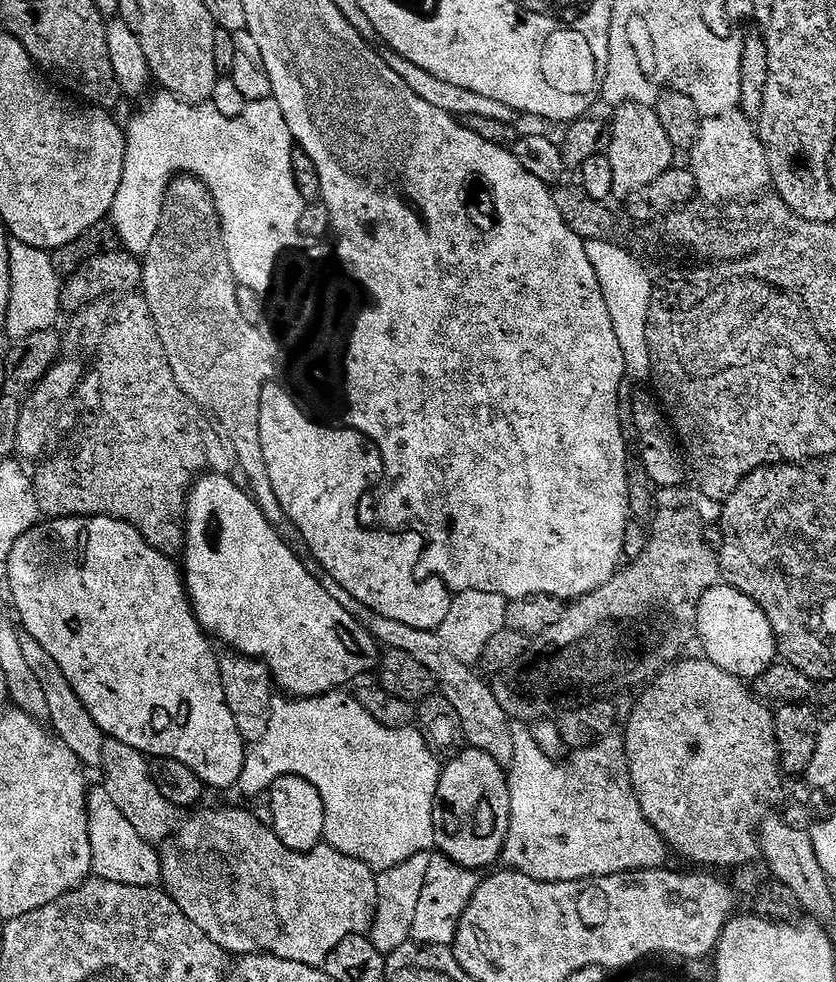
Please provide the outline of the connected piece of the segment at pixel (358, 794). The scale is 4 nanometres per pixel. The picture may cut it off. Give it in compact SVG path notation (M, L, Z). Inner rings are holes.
M337 690L321 696L273 699L266 734L247 749L238 792L263 797L273 782L284 775L304 778L318 790L325 806L323 843L350 858L360 859L373 870L383 870L392 866L392 790L408 800L410 758L428 758L430 754L426 754L428 747L419 728L388 728L371 717L355 695L346 693Z

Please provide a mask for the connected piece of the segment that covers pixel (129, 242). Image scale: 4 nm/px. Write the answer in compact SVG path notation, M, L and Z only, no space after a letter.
M159 95L126 124L128 145L124 155L122 182L110 213L117 238L133 256L143 257L160 225L164 213L164 191L172 183L174 174L198 174L198 179L208 188L212 201L216 203L224 237L224 253L237 285L249 287L250 290L266 288L272 256L285 242L288 230L300 228L300 215L304 212L304 196L292 173L294 141L282 110L271 98L253 100L242 115L226 118L218 114L211 103L187 104L177 96Z

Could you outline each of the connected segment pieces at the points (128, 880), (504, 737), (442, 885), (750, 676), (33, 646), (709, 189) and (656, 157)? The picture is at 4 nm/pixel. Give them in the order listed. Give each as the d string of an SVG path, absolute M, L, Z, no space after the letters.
M103 786L93 787L88 794L88 833L92 870L99 879L143 888L161 883L159 851L149 841L143 840L138 830L130 826L130 822L126 822L122 810L114 806L114 801L110 799L110 794L106 794Z
M321 575L319 582L326 594L330 594L330 598L334 598L334 602L338 602L338 606L342 606L346 614L350 614L371 634L377 645L385 649L402 650L402 654L410 654L414 662L422 662L422 666L426 666L426 670L438 685L439 695L444 696L458 713L465 741L471 747L482 750L482 754L488 754L505 768L511 765L514 756L513 721L509 720L506 710L498 706L498 698L494 698L491 683L487 679L484 681L473 665L463 664L458 658L454 658L454 654L450 654L450 650L442 646L442 638L436 632L418 630L414 626L404 625L403 622L394 622L394 618L382 618L382 614L370 610L370 606L362 606L362 602L346 594L346 590L342 590L342 586L334 582L334 578Z
M433 854L430 867L426 870L426 882L422 885L422 894L418 897L418 911L414 914L412 940L418 944L433 944L447 948L456 943L456 927L460 925L462 914L474 898L482 876L479 871L458 866L450 858Z
M723 582L706 589L702 594L696 607L696 636L704 643L703 655L711 664L745 682L755 682L759 679L768 668L771 668L778 656L774 630L766 614L753 600L746 598L746 594Z
M27 634L21 635L20 646L22 648L22 658L26 658L30 670L34 670L38 682L42 682L42 691L46 693L46 706L48 707L51 731L62 743L70 746L70 750L74 750L74 754L81 764L88 768L91 768L91 766L92 768L99 767L102 746L106 739L104 731L100 729L98 722L94 722L94 718L90 718L86 706L82 706L78 694L74 694L70 682L66 682L62 670L58 670L54 658L50 658L50 654L46 654L46 650L42 650L42 646L38 646L36 639Z
M729 114L701 119L696 140L690 149L690 171L696 179L697 193L705 203L713 206L751 201L759 197L765 191L763 188L767 189L772 182L772 176L768 173L768 159L757 129L738 117Z
M636 102L619 105L613 111L616 113L612 116L612 129L610 126L606 132L606 155L613 171L612 196L616 198L626 198L634 190L642 190L642 186L674 164L674 149L670 138L666 138L666 130L662 130L662 122L658 122L651 107L641 107Z

